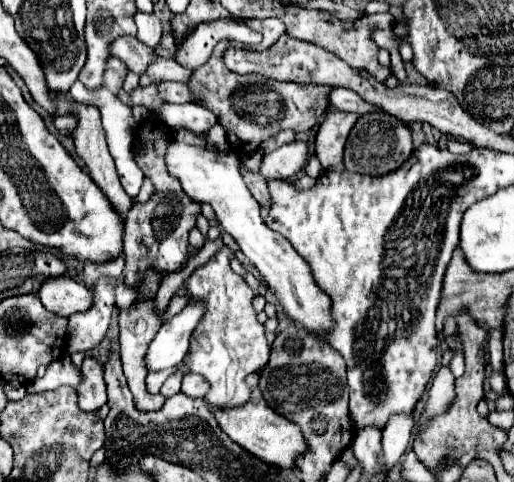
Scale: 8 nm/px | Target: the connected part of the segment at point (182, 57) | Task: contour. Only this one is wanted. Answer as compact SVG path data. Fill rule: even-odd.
M220 20L220 22L204 22L198 24L176 48L174 60L184 66L184 68L198 68L202 62L210 58L212 48L218 44L218 40L230 38L238 40L244 44L258 44L262 36L254 30L250 30L244 24L234 24L230 20Z

